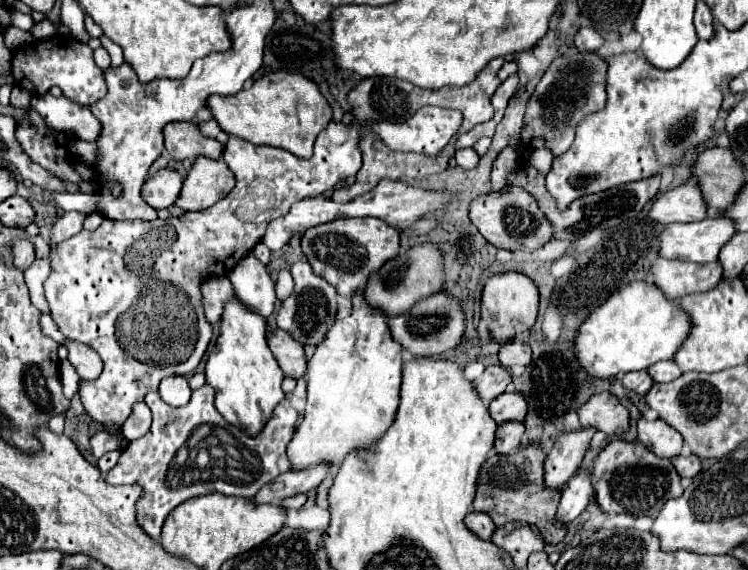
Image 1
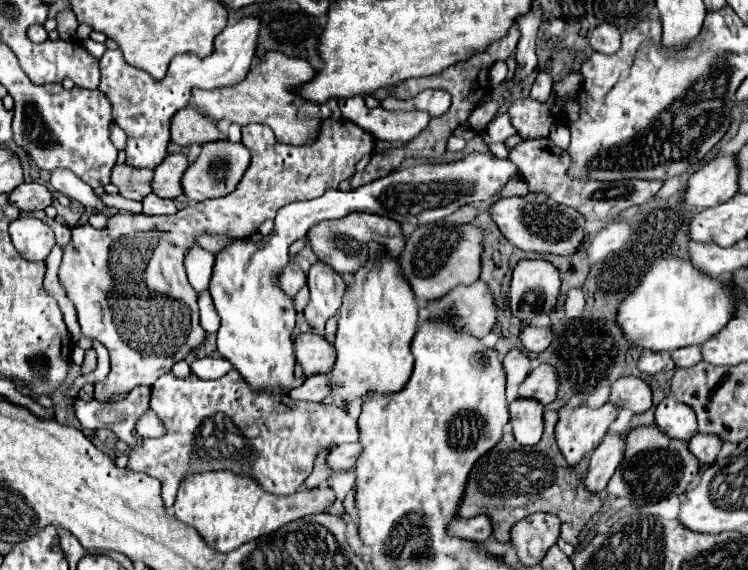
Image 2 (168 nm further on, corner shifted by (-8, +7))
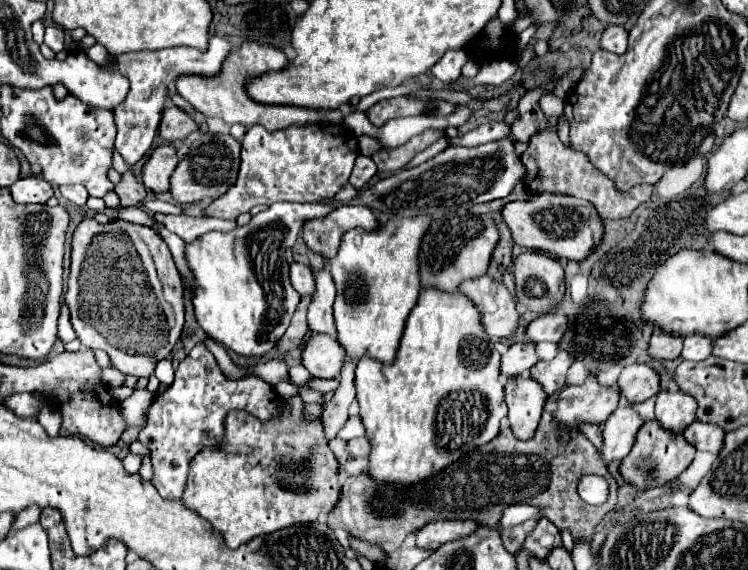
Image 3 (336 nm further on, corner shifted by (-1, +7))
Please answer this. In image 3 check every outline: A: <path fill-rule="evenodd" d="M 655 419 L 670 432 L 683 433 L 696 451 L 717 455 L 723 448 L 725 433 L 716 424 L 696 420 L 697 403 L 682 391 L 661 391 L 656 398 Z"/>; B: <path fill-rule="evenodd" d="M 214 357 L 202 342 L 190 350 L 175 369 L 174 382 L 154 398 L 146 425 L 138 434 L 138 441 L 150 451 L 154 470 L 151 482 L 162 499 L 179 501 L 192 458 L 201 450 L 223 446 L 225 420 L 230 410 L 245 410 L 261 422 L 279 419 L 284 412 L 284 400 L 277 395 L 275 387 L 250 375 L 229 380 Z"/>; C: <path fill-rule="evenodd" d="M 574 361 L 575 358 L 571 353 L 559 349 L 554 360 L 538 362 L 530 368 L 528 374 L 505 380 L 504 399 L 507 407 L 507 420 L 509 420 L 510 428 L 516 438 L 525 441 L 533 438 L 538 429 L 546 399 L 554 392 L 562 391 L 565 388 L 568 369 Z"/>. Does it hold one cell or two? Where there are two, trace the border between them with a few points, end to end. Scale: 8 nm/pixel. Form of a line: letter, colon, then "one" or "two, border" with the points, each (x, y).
A: one
B: one
C: two, border (528, 373), (538, 384), (548, 395)

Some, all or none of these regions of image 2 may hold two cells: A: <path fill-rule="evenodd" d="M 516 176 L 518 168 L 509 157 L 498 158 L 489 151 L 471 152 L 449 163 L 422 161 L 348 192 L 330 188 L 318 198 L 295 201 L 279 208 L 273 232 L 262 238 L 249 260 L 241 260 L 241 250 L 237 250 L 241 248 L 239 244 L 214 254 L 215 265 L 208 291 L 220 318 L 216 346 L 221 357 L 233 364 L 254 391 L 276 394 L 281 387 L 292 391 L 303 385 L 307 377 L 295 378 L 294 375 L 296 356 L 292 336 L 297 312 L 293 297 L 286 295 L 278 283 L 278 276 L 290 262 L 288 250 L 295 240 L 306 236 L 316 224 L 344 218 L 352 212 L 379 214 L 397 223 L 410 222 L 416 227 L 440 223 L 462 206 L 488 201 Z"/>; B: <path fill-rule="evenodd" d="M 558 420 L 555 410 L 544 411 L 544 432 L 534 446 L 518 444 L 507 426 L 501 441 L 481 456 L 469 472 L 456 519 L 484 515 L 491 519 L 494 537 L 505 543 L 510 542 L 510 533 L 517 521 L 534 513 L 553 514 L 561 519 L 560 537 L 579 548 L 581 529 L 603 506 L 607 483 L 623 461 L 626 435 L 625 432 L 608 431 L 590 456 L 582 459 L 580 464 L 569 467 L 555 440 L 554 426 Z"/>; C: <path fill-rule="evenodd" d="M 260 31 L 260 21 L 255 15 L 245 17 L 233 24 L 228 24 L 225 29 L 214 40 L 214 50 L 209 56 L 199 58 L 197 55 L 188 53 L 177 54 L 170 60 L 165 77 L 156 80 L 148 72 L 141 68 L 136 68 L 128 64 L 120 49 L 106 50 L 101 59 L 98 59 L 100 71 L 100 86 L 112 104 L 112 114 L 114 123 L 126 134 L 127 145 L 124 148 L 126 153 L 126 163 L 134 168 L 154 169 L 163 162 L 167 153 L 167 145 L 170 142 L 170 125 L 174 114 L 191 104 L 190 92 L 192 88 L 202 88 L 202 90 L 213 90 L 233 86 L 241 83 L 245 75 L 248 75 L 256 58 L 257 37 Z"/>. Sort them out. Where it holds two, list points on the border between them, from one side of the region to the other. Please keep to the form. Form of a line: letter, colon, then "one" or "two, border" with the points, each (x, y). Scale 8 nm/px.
A: one
B: two, border (588, 457), (588, 466), (583, 478), (584, 485), (590, 491), (602, 494)
C: one

